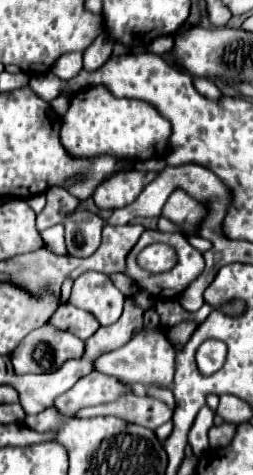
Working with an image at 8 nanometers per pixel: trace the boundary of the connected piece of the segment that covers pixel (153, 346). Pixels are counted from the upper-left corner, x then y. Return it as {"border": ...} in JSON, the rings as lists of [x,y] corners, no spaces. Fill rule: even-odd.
{"border":[[[159,329],[139,331],[127,345],[103,353],[95,361],[95,369],[107,375],[117,377],[123,383],[141,383],[147,387],[171,387],[173,385],[173,371],[175,371],[175,349]]]}

